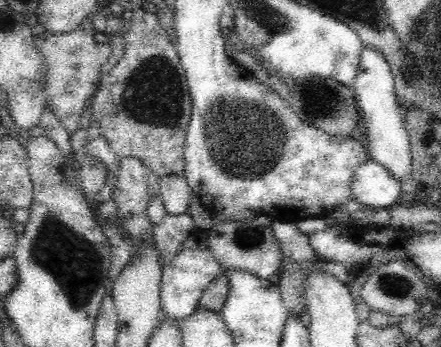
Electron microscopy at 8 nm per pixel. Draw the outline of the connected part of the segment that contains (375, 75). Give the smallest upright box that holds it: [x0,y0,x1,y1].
[351,48,412,181]

